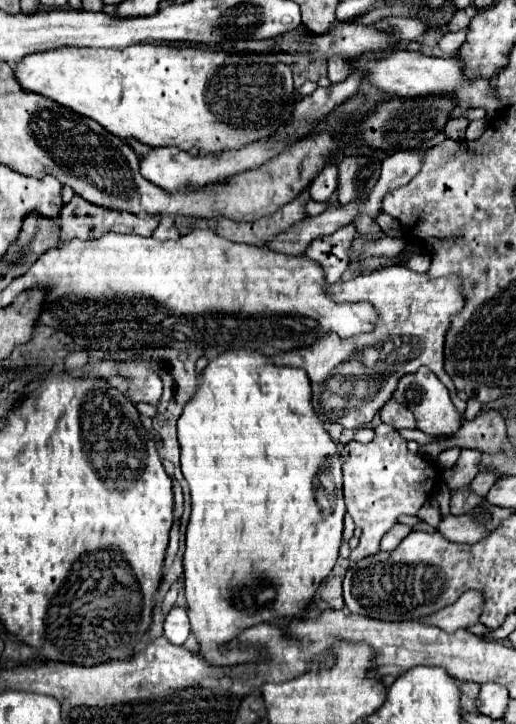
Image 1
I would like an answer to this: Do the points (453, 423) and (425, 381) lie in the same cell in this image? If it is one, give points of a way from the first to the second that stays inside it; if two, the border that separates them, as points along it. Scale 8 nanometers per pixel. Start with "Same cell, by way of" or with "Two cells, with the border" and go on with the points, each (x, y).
Same cell, by way of (451, 416)

